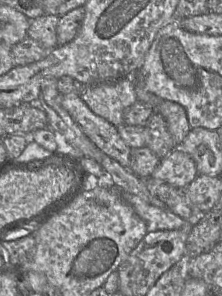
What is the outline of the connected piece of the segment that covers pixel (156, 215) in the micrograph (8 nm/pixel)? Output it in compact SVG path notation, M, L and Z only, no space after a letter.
M117 191L122 199L146 223L148 232L177 230L187 223L185 219L173 213L166 206L152 205L135 194Z

